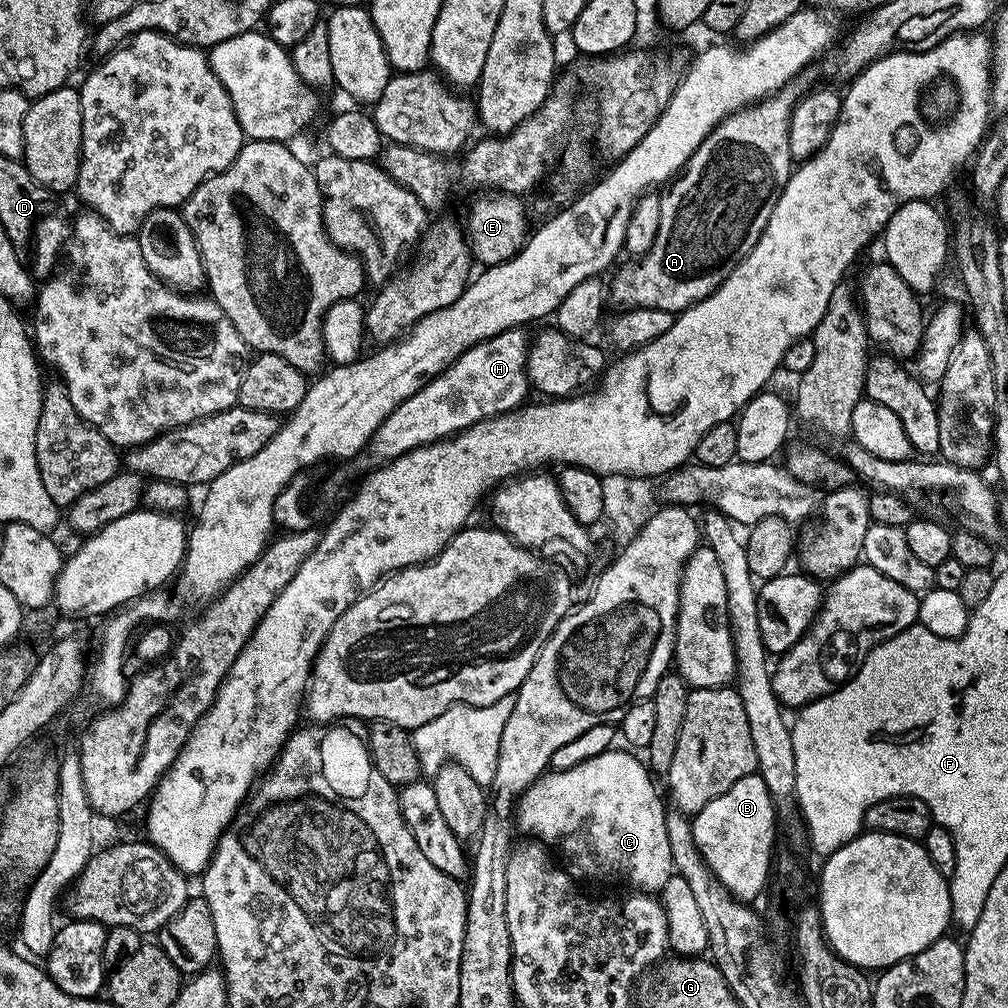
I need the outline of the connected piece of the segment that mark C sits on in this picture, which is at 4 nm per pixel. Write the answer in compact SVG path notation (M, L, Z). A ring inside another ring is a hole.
M609 750L598 754L594 758L586 758L586 762L578 762L578 766L570 766L570 770L562 770L557 772L549 770L535 780L524 793L520 795L514 809L514 824L517 829L524 831L523 835L528 838L535 838L541 844L549 849L560 851L559 859L562 861L562 867L569 876L573 878L581 878L585 876L588 880L625 880L629 884L629 889L637 892L647 892L649 894L660 894L663 887L666 886L667 880L673 876L674 869L672 866L672 855L670 854L670 834L668 833L668 812L664 804L660 801L660 796L656 793L656 786L652 782L653 773L646 767L645 761L640 760L639 755L633 754L631 751L616 752L617 750Z

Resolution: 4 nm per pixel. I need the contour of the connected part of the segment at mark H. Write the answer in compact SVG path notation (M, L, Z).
M511 328L508 332L483 340L481 344L475 344L473 348L463 352L448 369L427 384L423 384L413 396L403 400L378 426L378 430L368 441L366 455L368 454L373 460L373 465L383 466L410 450L445 440L448 436L454 436L457 432L466 430L478 422L489 420L492 416L501 416L504 412L512 412L515 408L521 407L529 399L528 392L530 393L526 371L530 340L523 334L524 332L519 328Z

